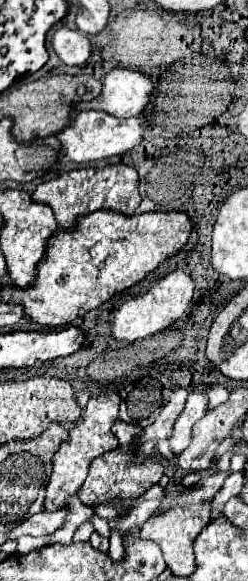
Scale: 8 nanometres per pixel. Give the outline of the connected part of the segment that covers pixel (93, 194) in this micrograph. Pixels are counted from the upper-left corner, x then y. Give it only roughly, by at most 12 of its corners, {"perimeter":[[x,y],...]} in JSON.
{"perimeter":[[81,168],[39,184],[59,228],[107,208],[135,214],[137,170]]}

